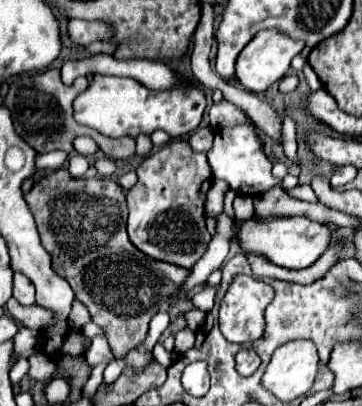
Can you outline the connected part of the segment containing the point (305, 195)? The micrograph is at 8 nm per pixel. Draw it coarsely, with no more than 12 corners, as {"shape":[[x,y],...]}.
{"shape":[[298,185],[286,191],[300,201],[316,203],[318,195],[310,185]]}

